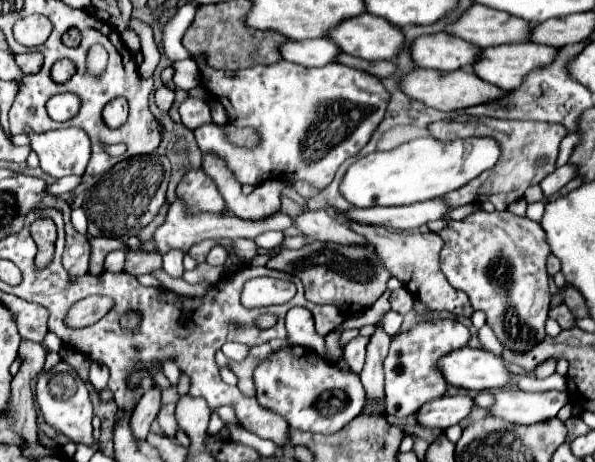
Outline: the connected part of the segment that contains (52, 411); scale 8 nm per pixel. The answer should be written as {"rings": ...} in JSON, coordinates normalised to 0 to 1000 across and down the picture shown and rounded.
{"rings":[[[69,805],[62,814],[62,835],[59,835],[59,870],[66,879],[66,896],[76,905],[76,913],[86,926],[109,939],[123,957],[153,961],[156,957],[156,944],[153,944],[156,883],[153,883],[153,866],[150,866],[143,827],[133,818],[129,853],[109,870],[92,866],[82,853],[79,827],[82,827],[82,805]]]}

